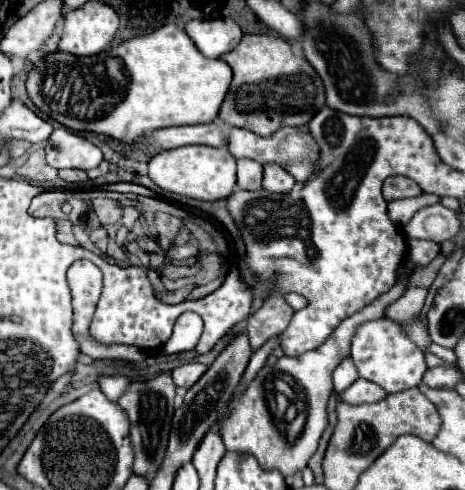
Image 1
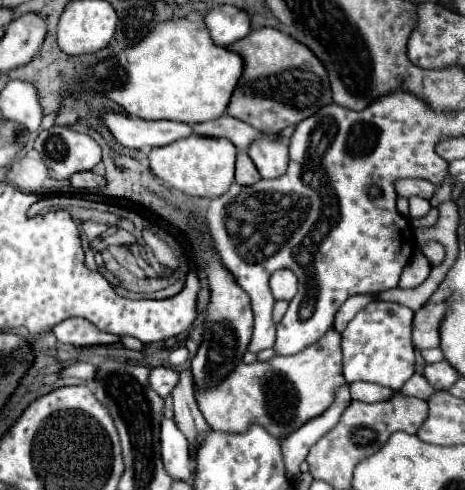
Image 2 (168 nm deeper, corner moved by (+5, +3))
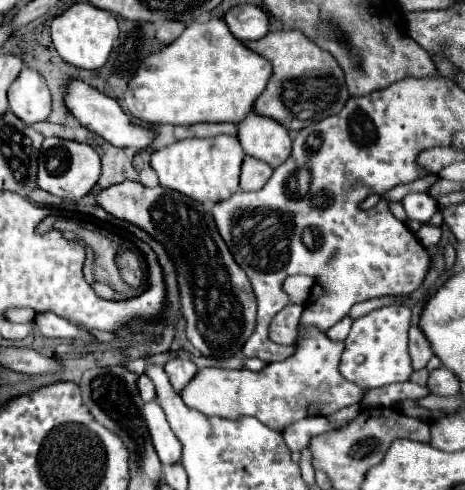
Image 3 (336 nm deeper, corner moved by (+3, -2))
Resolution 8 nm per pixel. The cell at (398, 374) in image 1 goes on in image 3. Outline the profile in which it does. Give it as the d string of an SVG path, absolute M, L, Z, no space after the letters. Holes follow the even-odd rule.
M385 306L357 318L345 338L345 350L341 356L341 374L361 386L379 388L395 382L407 382L413 374L409 350L407 350L407 330L411 326L411 308L407 306Z

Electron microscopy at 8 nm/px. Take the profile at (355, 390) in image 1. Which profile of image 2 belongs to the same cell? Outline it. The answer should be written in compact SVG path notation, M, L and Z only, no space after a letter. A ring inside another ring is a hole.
M363 381L351 383L349 385L349 391L351 391L351 399L365 401L365 403L385 401L385 399L391 399L393 397L393 389L379 387L379 385L373 385L373 383L363 383Z

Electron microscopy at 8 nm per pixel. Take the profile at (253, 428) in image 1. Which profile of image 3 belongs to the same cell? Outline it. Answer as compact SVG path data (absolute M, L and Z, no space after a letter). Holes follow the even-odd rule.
M311 330L297 352L281 362L267 364L261 372L251 370L225 370L203 368L183 388L183 402L199 410L205 416L219 416L237 420L241 416L253 416L275 432L283 432L287 426L309 416L331 416L337 410L357 404L363 396L363 388L347 382L339 372L339 360L343 354L343 342L333 342L325 332Z

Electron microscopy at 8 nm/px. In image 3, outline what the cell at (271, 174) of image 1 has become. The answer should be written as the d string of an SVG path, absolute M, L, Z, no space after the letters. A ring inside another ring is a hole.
M249 114L239 122L237 138L247 156L263 160L271 168L277 168L291 156L291 138L287 130L265 116Z

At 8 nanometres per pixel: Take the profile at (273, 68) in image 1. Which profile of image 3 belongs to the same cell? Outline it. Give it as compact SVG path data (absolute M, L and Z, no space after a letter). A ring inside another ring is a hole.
M269 32L255 42L247 42L245 46L269 60L273 66L273 74L267 82L267 88L253 104L255 114L273 118L287 130L301 130L309 124L323 120L325 116L341 112L341 108L349 100L349 92L343 84L343 72L339 72L339 64L335 64L335 58L329 52L323 52L311 40L307 40L301 32Z

